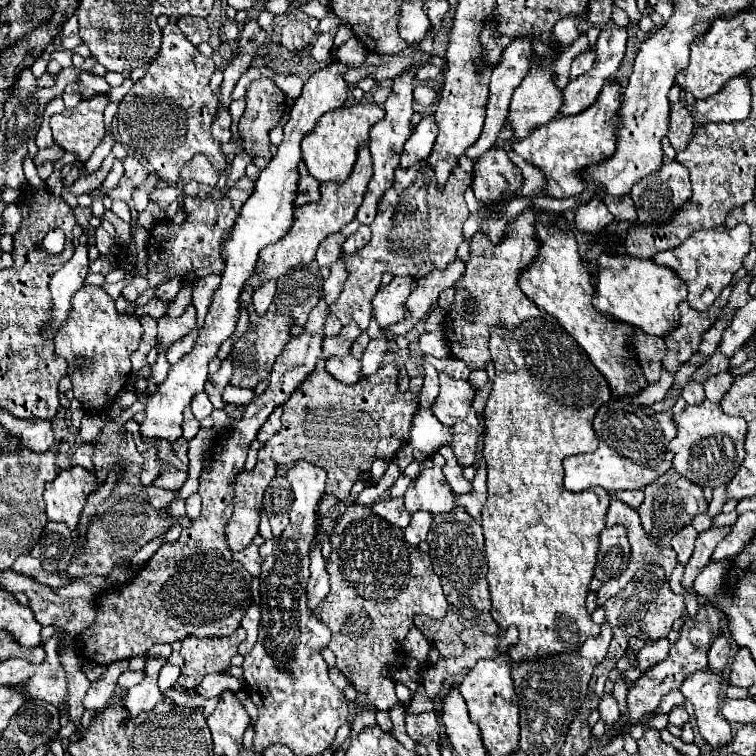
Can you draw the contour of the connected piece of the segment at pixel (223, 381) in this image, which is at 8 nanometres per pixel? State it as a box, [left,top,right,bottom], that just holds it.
[206,355,234,409]

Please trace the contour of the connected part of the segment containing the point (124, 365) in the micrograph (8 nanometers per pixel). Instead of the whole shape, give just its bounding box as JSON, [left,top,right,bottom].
[54,285,142,411]

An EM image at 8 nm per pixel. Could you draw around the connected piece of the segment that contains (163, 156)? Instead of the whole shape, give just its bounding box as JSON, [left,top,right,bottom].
[118,23,226,185]

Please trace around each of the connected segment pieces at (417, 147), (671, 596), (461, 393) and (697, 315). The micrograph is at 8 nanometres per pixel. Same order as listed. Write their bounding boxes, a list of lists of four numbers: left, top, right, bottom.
[[400,115,438,169],[640,585,684,641],[432,373,482,467],[662,267,746,375]]

